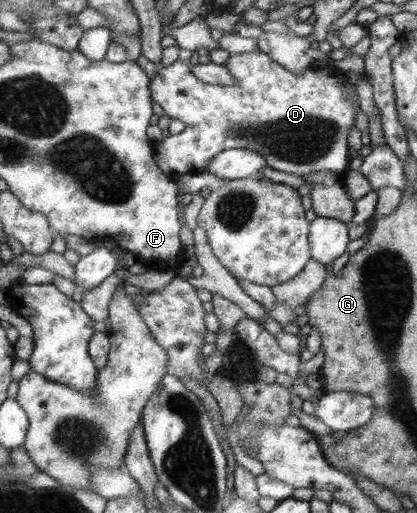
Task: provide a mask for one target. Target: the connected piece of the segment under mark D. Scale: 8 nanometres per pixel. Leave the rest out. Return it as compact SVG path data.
M254 48L251 52L245 52L241 54L235 54L228 57L223 67L229 71L232 75L232 83L230 85L217 85L208 84L198 80L191 71L189 71L189 61L184 62L177 59L173 61L171 65L167 67L157 67L154 76L150 82L150 91L152 91L153 101L163 109L163 113L168 115L170 119L178 119L183 125L183 131L176 133L175 135L165 134L162 140L157 144L156 157L154 160L160 167L162 172L169 172L170 174L179 175L183 174L199 174L206 171L209 162L212 161L214 155L220 153L220 151L233 149L233 148L245 148L251 151L259 152L263 158L266 159L267 167L275 169L275 171L285 171L285 173L293 173L294 175L306 175L314 171L333 171L338 177L342 177L343 173L347 171L348 159L348 129L353 126L353 114L355 108L352 108L349 102L345 102L343 98L343 85L347 84L343 78L343 73L337 72L335 68L329 67L315 67L313 65L307 66L305 72L293 75L288 69L281 67L276 61L273 61L270 56L265 53L261 53L257 48Z

